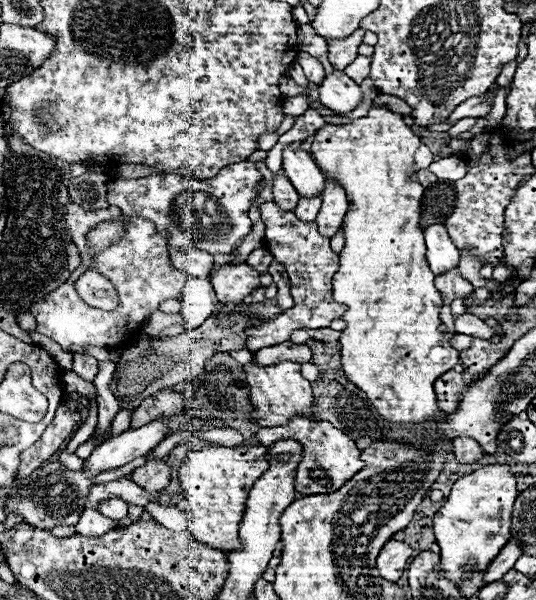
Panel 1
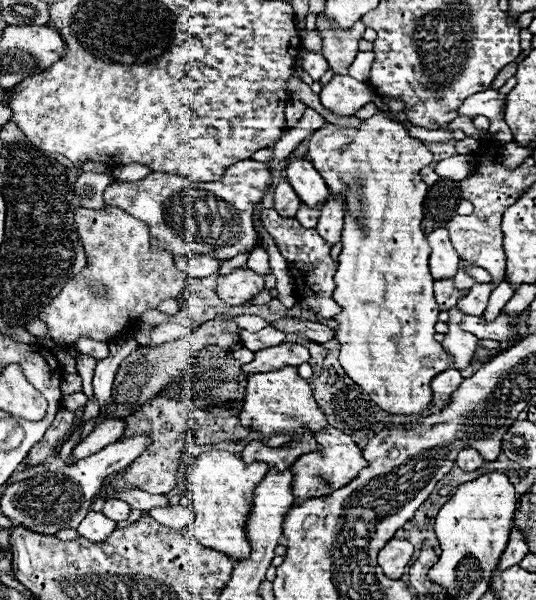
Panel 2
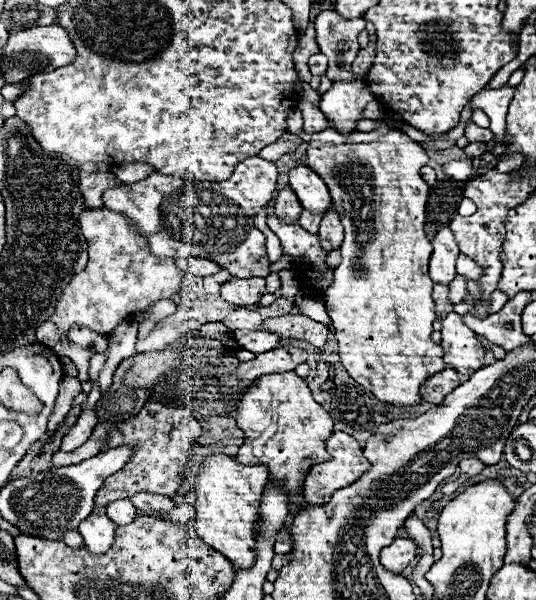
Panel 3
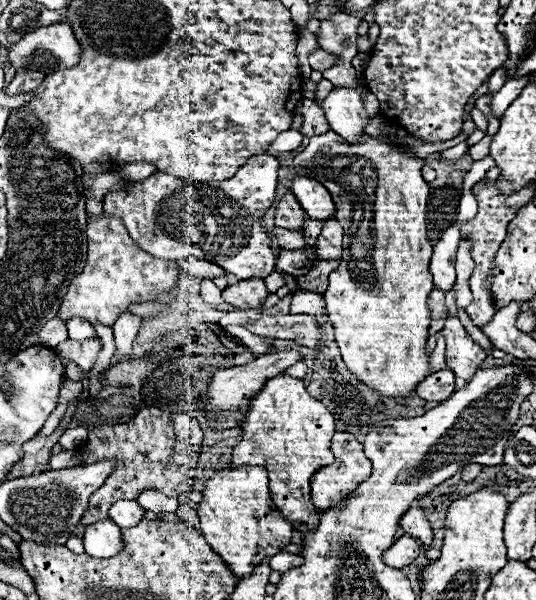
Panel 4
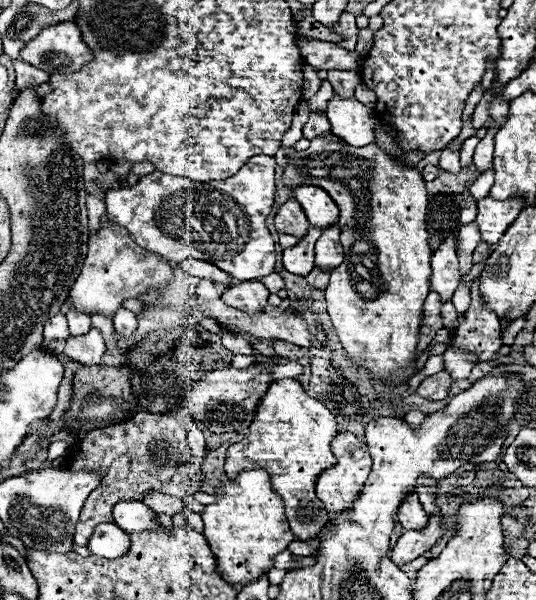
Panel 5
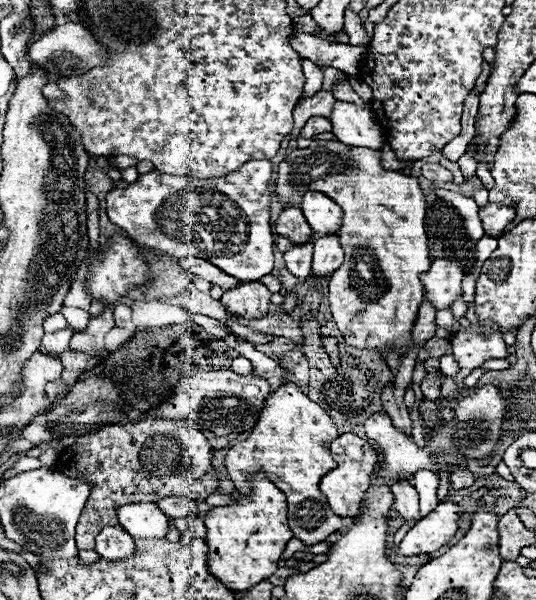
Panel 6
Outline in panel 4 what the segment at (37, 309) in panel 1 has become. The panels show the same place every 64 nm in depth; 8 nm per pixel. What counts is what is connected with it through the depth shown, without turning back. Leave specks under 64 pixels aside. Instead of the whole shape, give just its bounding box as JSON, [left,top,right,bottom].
[58,216,178,326]

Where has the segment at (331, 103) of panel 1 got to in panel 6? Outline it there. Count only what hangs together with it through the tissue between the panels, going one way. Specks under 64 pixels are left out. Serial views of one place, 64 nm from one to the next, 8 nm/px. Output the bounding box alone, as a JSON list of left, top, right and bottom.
[330,102,384,150]

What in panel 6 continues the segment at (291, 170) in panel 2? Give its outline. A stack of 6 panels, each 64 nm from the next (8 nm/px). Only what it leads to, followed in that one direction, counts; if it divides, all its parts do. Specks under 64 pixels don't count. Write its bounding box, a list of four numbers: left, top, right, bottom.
[302,192,342,236]

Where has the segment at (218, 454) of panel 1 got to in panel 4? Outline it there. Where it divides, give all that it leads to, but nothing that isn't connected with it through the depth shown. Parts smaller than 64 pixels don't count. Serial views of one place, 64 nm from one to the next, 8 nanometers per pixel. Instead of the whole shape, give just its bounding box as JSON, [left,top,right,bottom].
[198,466,292,578]

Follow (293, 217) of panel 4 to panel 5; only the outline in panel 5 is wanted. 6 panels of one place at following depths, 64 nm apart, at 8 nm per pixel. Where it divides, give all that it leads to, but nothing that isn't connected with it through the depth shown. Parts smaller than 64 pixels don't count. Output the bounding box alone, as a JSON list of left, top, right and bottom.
[274,198,310,240]

